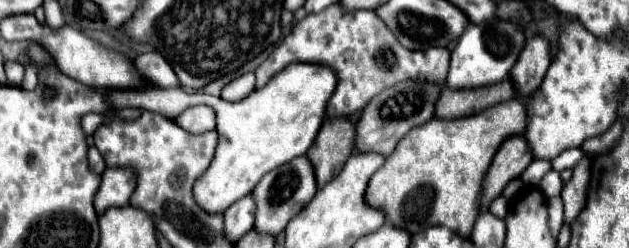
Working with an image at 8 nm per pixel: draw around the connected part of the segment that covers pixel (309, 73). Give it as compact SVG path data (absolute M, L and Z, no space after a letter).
M290 63L276 73L262 89L252 91L246 99L230 103L214 95L186 93L184 89L146 89L140 93L140 107L162 115L176 117L186 107L210 105L218 117L218 147L208 171L194 185L194 199L208 213L222 213L232 203L248 195L256 183L272 169L304 155L326 117L326 105L334 93L336 71L322 63Z

